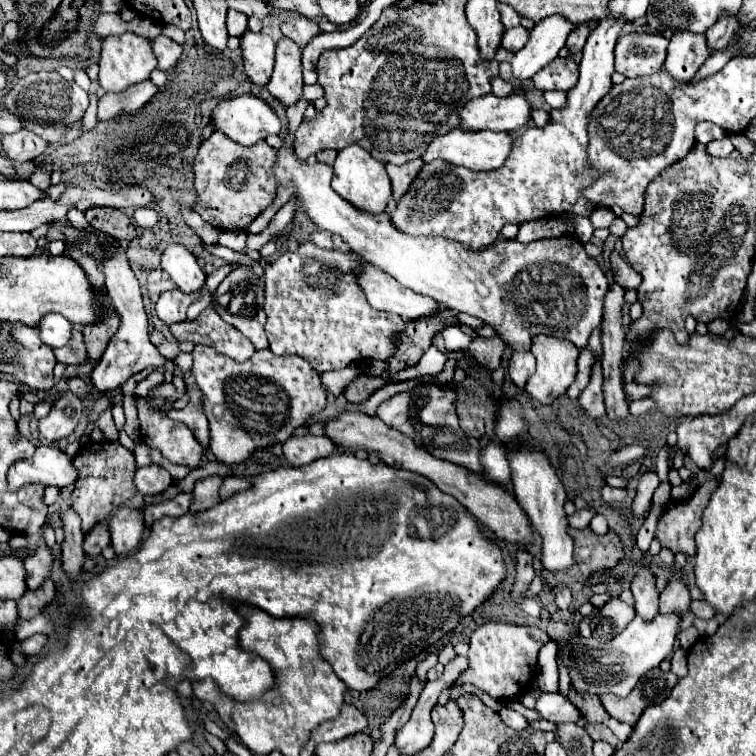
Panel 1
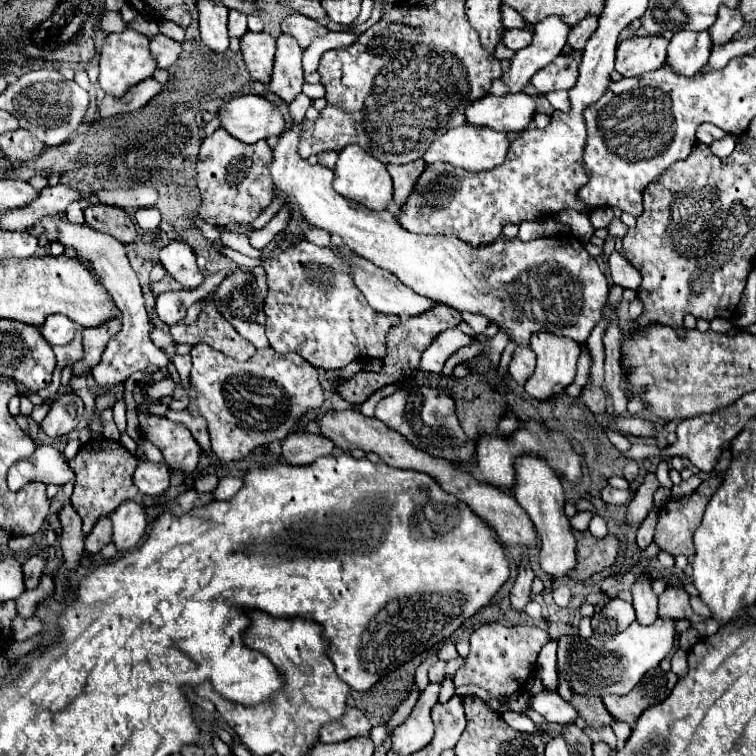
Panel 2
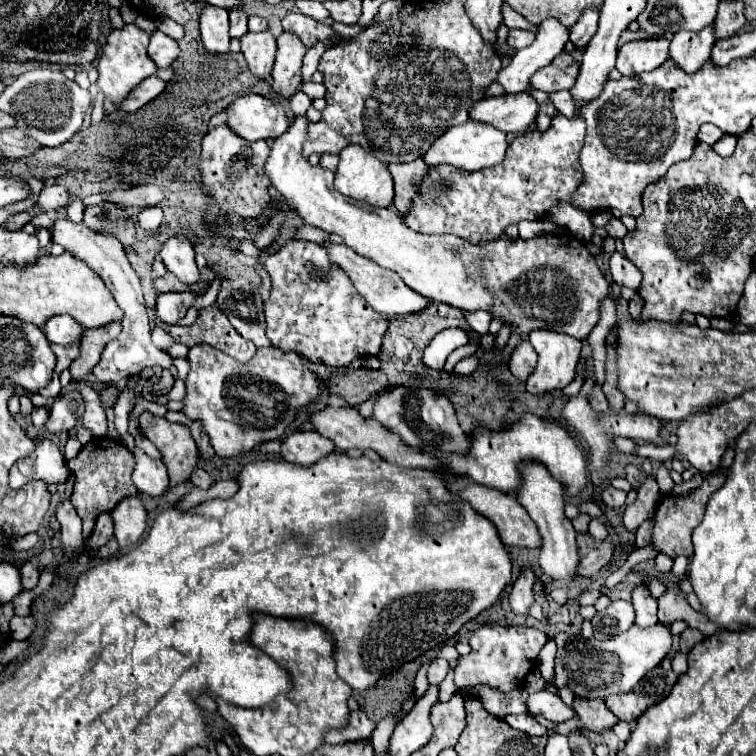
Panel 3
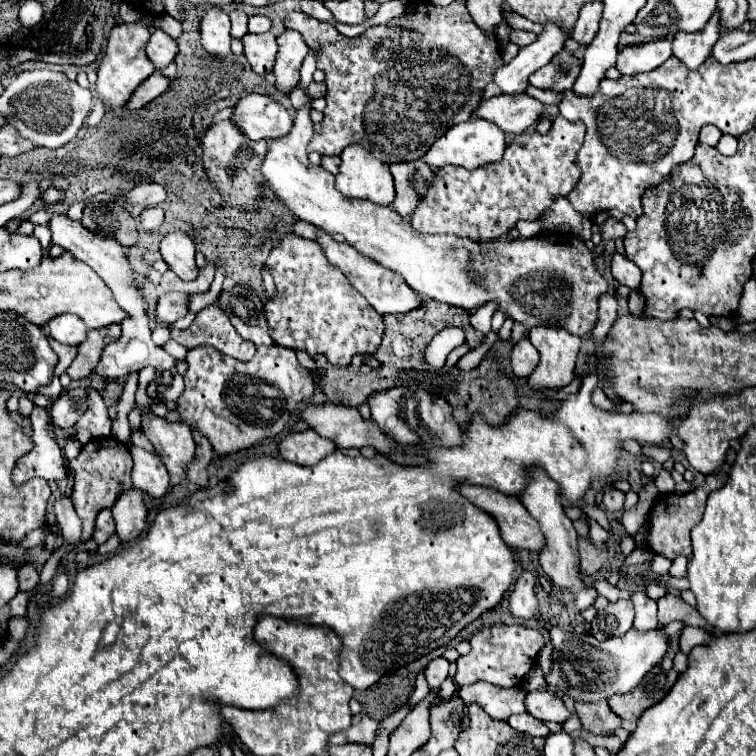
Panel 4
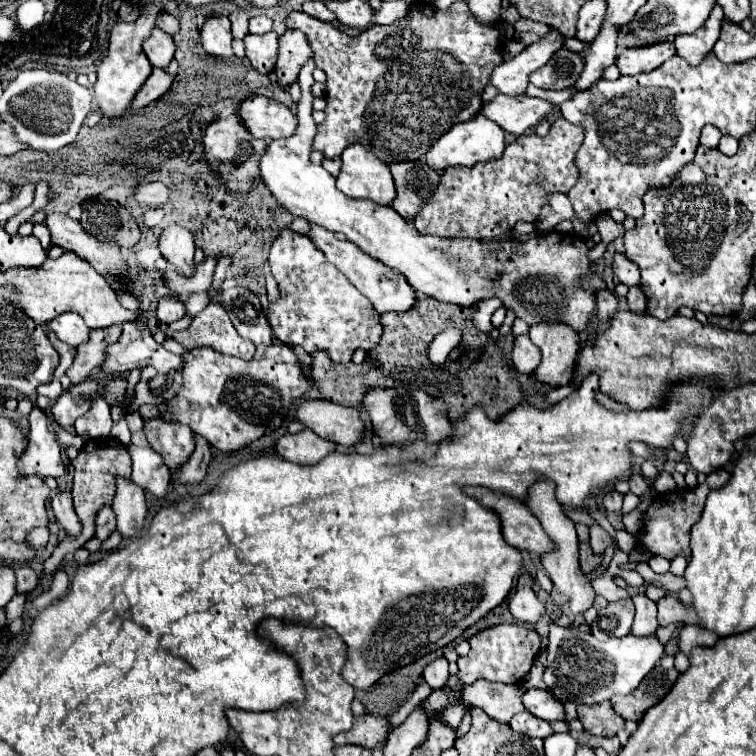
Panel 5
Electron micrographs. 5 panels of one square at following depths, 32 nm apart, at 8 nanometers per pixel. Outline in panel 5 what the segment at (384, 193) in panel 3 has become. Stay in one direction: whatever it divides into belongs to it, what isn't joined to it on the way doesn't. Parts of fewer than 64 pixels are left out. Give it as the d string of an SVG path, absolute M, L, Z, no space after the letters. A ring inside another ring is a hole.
M352 144L342 152L342 168L336 178L336 188L348 198L366 198L388 206L396 198L394 180L388 164L380 162L362 144Z

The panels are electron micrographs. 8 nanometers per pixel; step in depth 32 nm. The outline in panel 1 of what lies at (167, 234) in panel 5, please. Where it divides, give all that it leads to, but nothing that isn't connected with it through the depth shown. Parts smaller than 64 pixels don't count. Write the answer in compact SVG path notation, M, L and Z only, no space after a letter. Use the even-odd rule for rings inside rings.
M170 244L162 252L162 270L170 274L178 290L184 294L194 294L206 284L206 274L198 266L192 252L182 244Z

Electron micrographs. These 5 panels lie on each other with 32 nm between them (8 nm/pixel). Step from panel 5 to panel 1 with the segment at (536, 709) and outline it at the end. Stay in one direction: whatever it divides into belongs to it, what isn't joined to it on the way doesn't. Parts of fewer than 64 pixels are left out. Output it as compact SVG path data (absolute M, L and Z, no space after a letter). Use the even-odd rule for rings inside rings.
M540 694L536 708L544 720L550 722L578 722L582 720L580 710L562 694Z

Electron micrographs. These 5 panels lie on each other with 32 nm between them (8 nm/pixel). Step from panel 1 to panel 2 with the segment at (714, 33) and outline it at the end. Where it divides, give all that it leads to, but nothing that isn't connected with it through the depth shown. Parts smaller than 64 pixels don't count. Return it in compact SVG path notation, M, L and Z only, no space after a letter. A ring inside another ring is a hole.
M722 6L718 20L708 30L712 46L722 46L722 44L730 42L734 38L734 34L738 34L742 30L742 26L744 26L744 20L740 18L740 10L738 8L728 10L726 6Z

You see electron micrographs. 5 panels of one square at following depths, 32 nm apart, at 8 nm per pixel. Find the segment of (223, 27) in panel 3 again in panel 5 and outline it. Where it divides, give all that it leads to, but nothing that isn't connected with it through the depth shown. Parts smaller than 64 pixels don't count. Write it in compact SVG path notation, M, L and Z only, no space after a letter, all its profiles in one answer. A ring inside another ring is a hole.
M210 14L206 16L202 28L202 46L208 54L220 56L220 58L230 58L234 56L232 52L232 34L230 34L230 20L226 14Z

